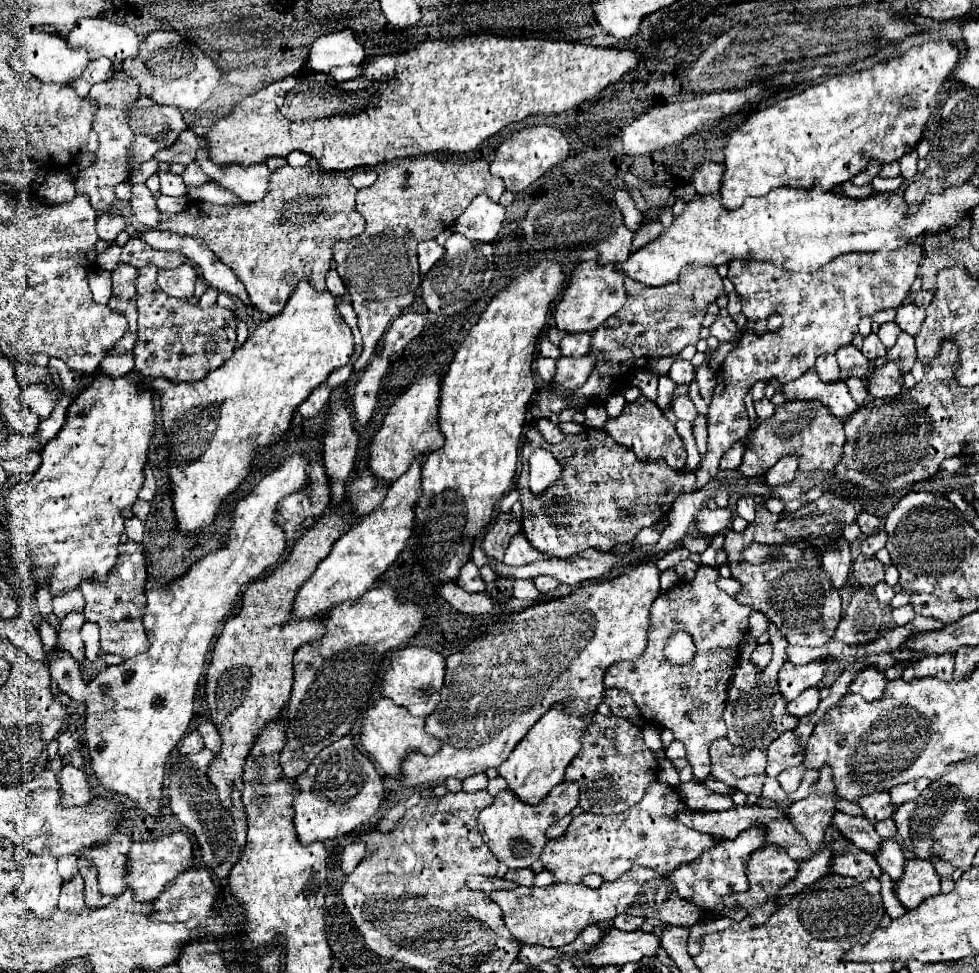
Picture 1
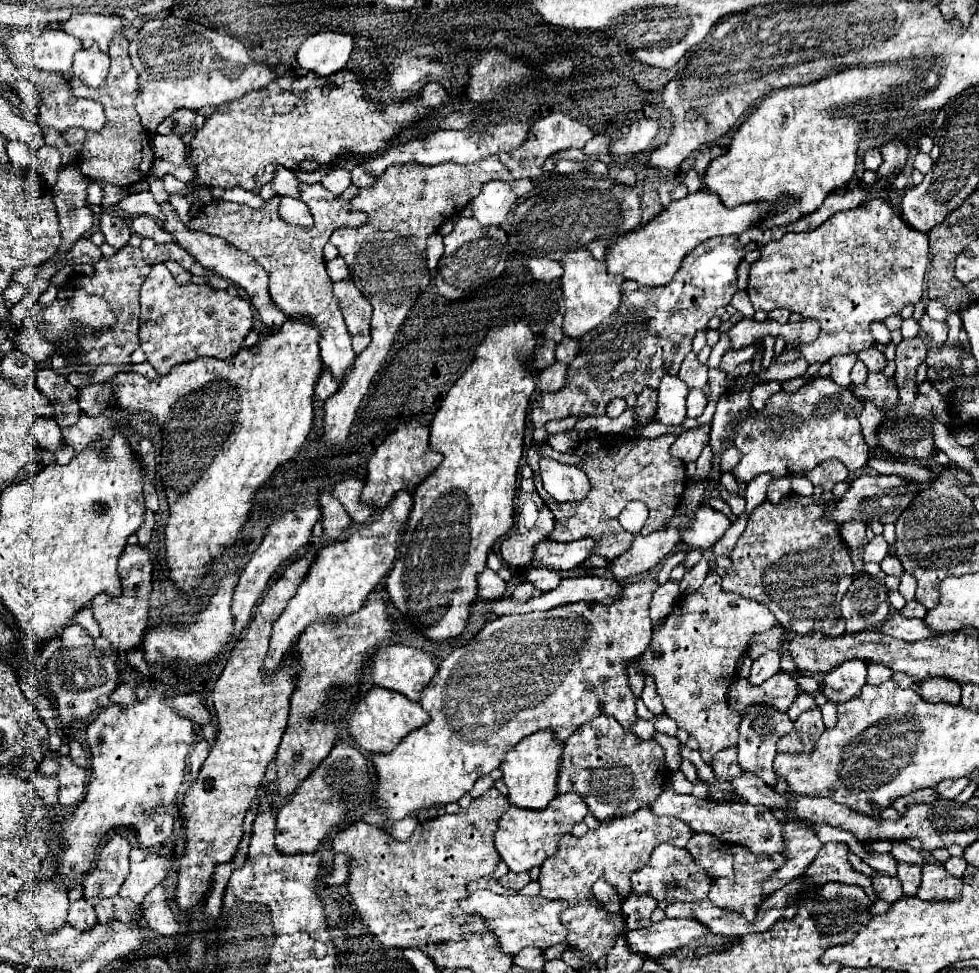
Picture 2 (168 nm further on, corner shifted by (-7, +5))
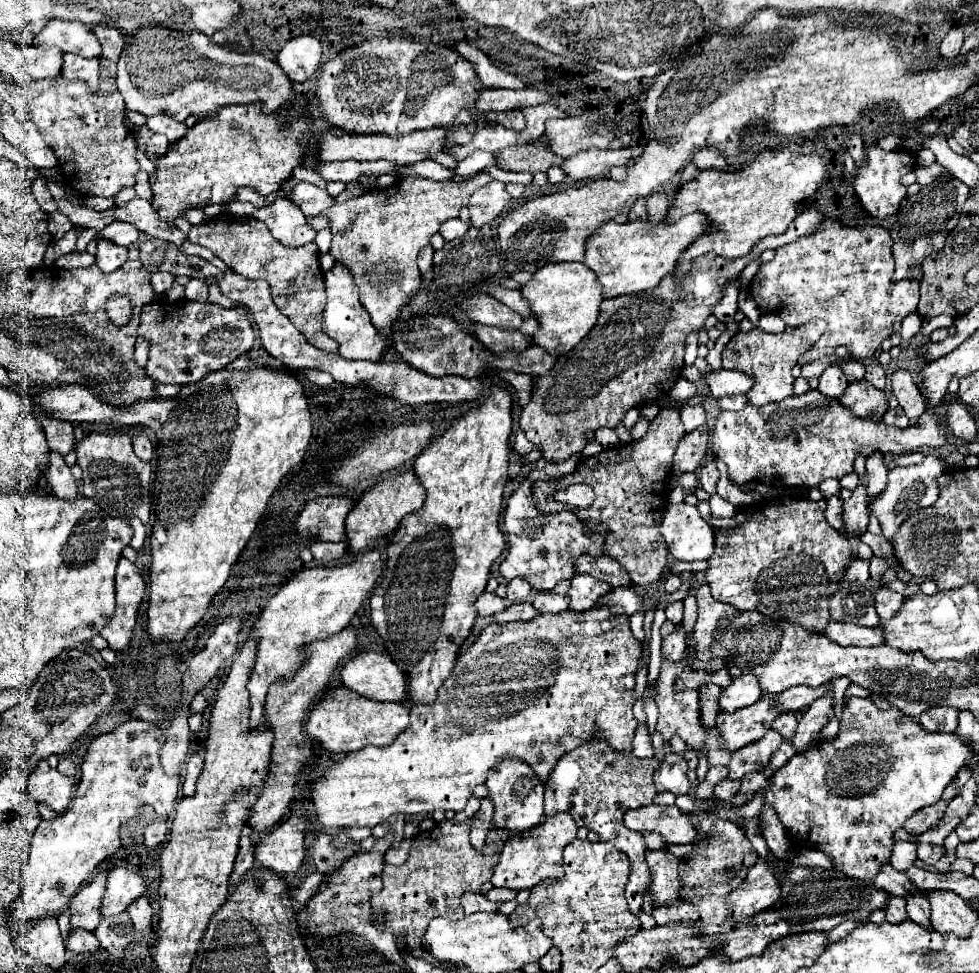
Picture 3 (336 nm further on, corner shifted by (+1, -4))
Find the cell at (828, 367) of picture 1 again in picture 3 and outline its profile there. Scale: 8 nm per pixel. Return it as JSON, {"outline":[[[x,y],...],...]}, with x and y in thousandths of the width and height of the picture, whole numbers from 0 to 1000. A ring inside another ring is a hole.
{"outline":[[[849,375],[849,377],[845,377],[845,379],[841,381],[841,385],[837,387],[837,398],[835,398],[835,400],[837,400],[841,406],[845,406],[845,408],[855,410],[865,396],[867,396],[867,394],[865,394],[865,387],[863,387],[863,383],[859,381],[859,377]]]}

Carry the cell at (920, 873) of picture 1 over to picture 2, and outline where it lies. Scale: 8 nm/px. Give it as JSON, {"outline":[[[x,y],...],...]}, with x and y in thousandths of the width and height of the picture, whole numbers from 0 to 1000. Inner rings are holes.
{"outline":[[[957,886],[943,888],[941,896],[943,896],[943,904],[937,915],[937,923],[955,925],[955,923],[980,921],[984,906],[980,902],[973,902],[961,888]]]}

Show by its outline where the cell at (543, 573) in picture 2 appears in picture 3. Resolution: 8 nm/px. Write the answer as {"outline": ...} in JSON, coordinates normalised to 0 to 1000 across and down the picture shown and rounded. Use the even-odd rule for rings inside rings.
{"outline":[[[524,595],[522,599],[518,599],[520,620],[534,620],[534,618],[540,616],[540,612],[542,612],[542,601],[538,601],[538,597]]]}

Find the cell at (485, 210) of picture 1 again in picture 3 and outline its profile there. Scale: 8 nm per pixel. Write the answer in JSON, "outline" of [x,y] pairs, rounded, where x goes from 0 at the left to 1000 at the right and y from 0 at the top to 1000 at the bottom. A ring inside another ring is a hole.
{"outline":[[[502,186],[499,190],[487,194],[479,202],[481,229],[485,233],[502,229],[508,221],[514,219],[514,215],[520,209],[520,205],[522,205],[522,200],[516,196],[516,190],[510,188],[510,186]]]}

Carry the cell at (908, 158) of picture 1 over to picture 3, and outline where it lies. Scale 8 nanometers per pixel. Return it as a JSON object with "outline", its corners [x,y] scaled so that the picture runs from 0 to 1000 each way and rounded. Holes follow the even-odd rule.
{"outline":[[[953,168],[951,172],[937,172],[935,178],[937,178],[937,188],[939,188],[939,190],[949,190],[949,188],[953,188],[957,182],[961,182],[961,180],[965,178],[965,174],[963,174],[959,168]]]}

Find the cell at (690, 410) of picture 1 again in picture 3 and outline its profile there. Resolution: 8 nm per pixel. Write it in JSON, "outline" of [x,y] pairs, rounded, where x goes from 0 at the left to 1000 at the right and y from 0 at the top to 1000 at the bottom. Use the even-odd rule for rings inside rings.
{"outline":[[[702,416],[696,418],[696,433],[702,443],[710,443],[712,439],[720,437],[720,422],[716,416]]]}

